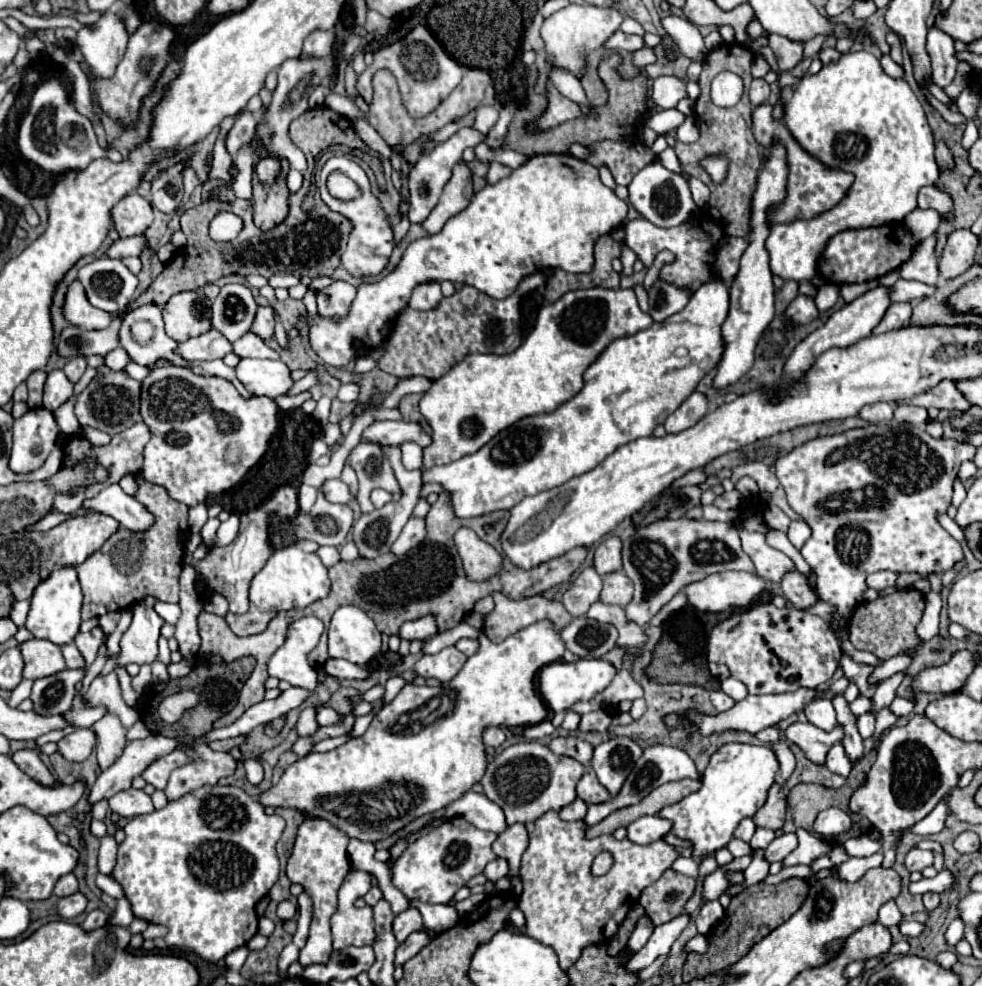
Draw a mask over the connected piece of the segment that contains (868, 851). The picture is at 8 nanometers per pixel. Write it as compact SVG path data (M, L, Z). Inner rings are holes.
M861 834L857 838L843 842L843 846L851 856L871 856L873 852L881 850L883 840L873 840L873 838L869 838L869 834Z

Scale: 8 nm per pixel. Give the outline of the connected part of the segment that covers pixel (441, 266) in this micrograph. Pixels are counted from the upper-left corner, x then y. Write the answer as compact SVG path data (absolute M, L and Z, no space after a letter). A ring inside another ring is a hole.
M535 154L523 166L513 170L507 178L499 180L495 186L485 186L475 194L471 204L457 216L453 216L439 234L425 236L407 246L401 264L395 272L387 274L375 284L361 284L357 288L357 298L351 304L351 312L345 318L321 318L317 322L309 320L309 338L317 356L331 366L347 366L353 358L353 344L361 342L365 348L375 348L383 338L389 336L391 320L403 312L411 298L411 290L429 280L451 280L459 284L471 284L493 298L511 296L523 278L545 268L563 268L573 274L587 274L593 268L593 248L599 236L605 236L619 228L627 218L627 202L617 198L599 180L599 170L569 154Z

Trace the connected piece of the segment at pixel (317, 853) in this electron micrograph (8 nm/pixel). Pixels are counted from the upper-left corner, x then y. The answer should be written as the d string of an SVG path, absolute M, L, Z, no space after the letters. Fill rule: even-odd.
M305 818L299 824L297 838L293 852L287 860L287 878L291 882L299 882L309 898L313 900L313 920L309 926L309 940L305 948L299 954L299 964L303 968L311 964L327 964L331 956L331 928L329 928L329 918L337 912L337 892L341 884L345 882L347 872L351 870L349 856L347 856L347 844L349 838L343 836L343 832L335 832L331 824L319 818Z

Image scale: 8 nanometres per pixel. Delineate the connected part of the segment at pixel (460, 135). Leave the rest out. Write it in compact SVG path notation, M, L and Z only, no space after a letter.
M461 128L457 130L445 144L439 144L433 152L429 154L423 154L417 164L413 166L411 174L409 174L409 192L411 192L411 206L409 206L409 222L411 224L419 224L423 222L429 212L435 208L437 200L439 200L439 194L445 186L445 182L451 178L451 170L455 164L461 162L461 154L465 148L471 148L471 146L477 146L479 142L483 142L485 136L475 130L475 128Z

